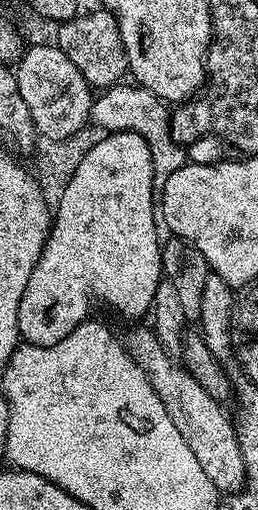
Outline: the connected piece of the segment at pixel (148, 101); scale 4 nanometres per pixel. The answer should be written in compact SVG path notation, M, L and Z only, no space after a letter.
M117 84L109 86L103 91L104 94L95 99L92 103L90 115L93 123L101 126L101 131L134 132L146 140L150 148L150 156L154 164L154 184L152 185L153 195L159 196L164 193L166 180L178 172L178 168L186 165L185 147L179 146L172 138L172 124L170 121L170 110L158 96L154 96L146 88L135 84Z

